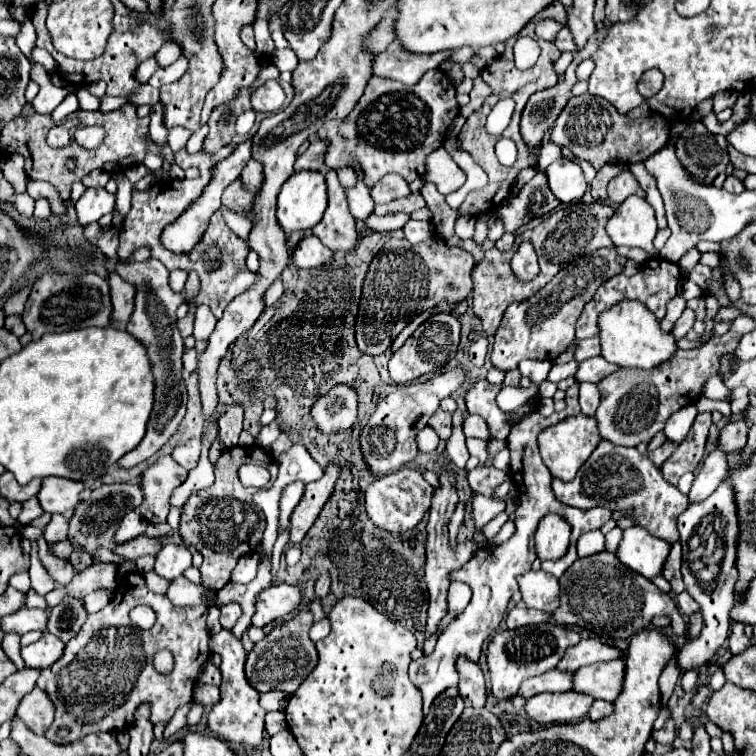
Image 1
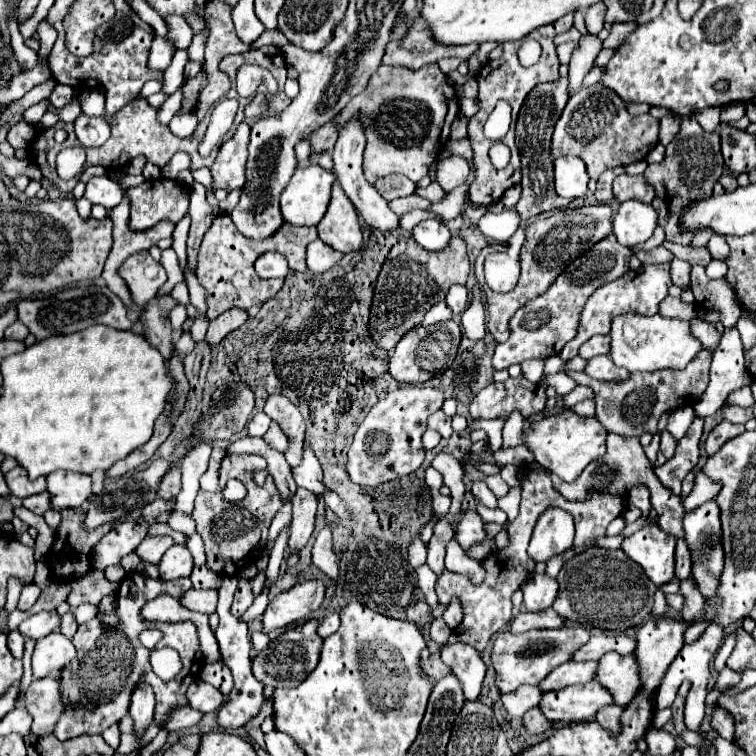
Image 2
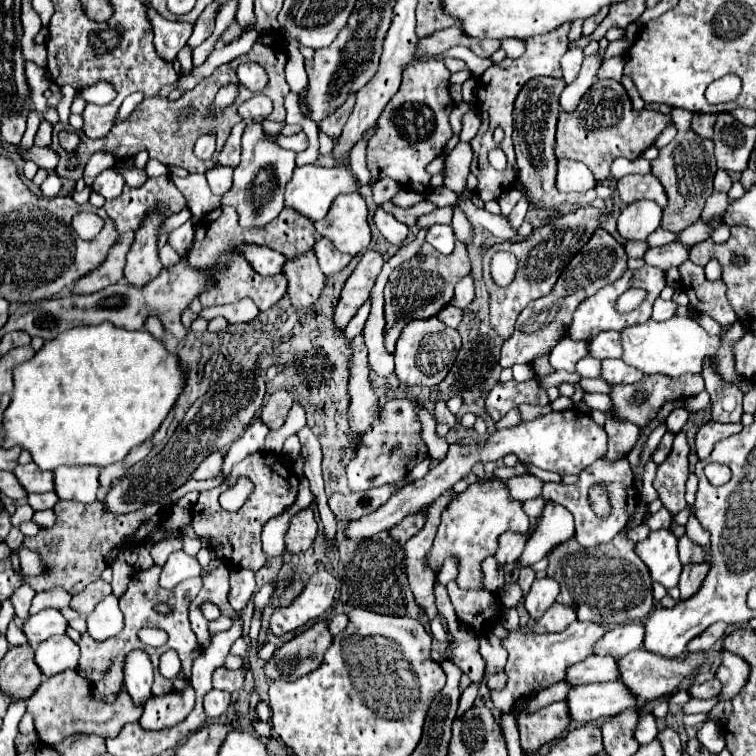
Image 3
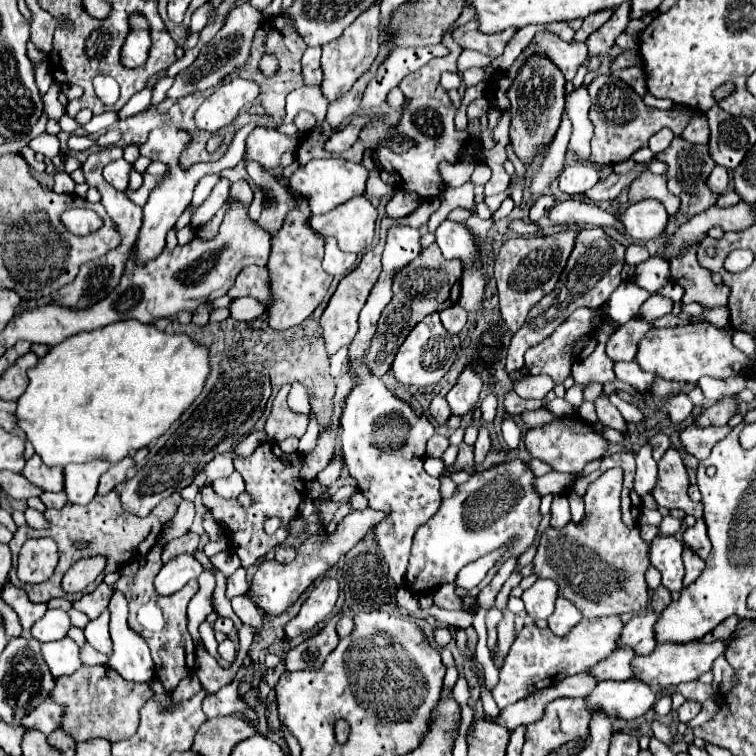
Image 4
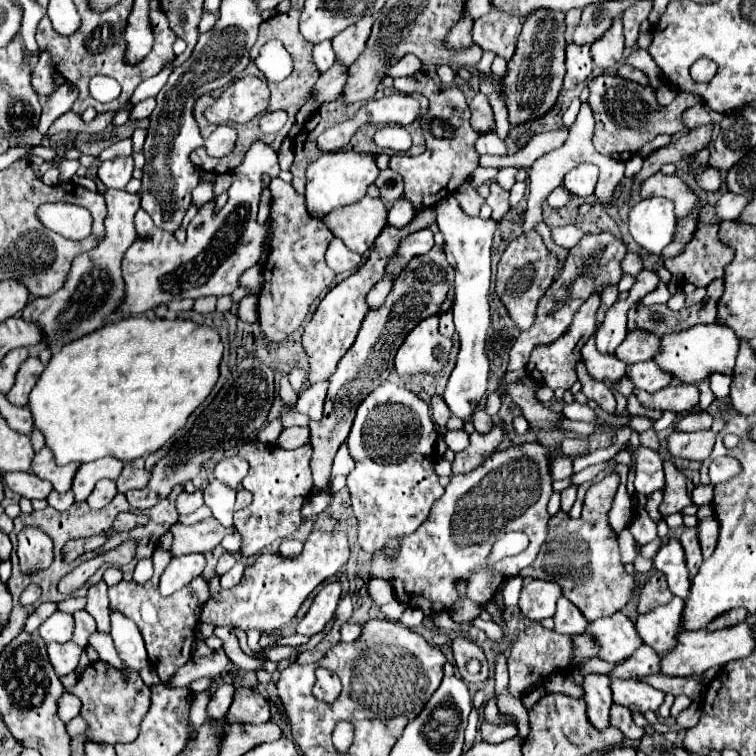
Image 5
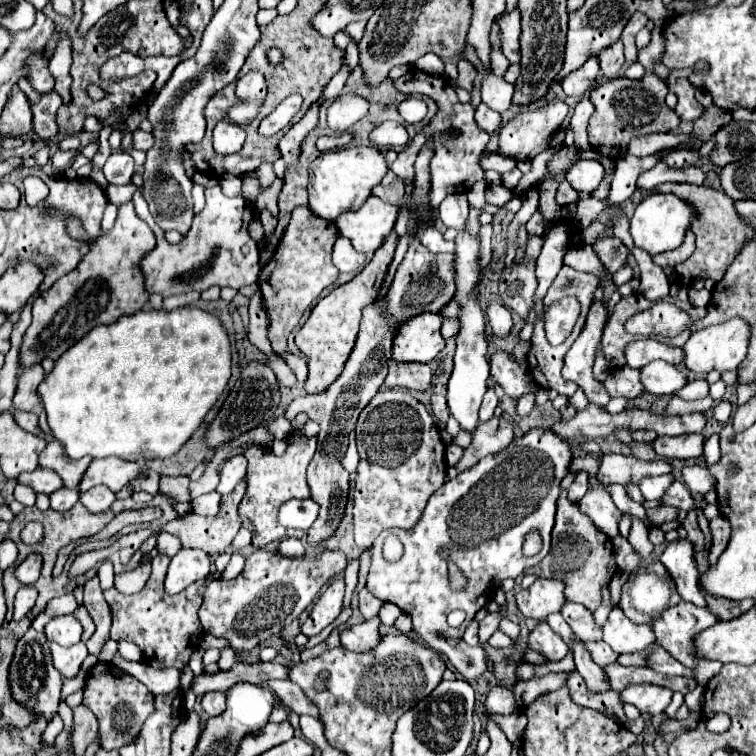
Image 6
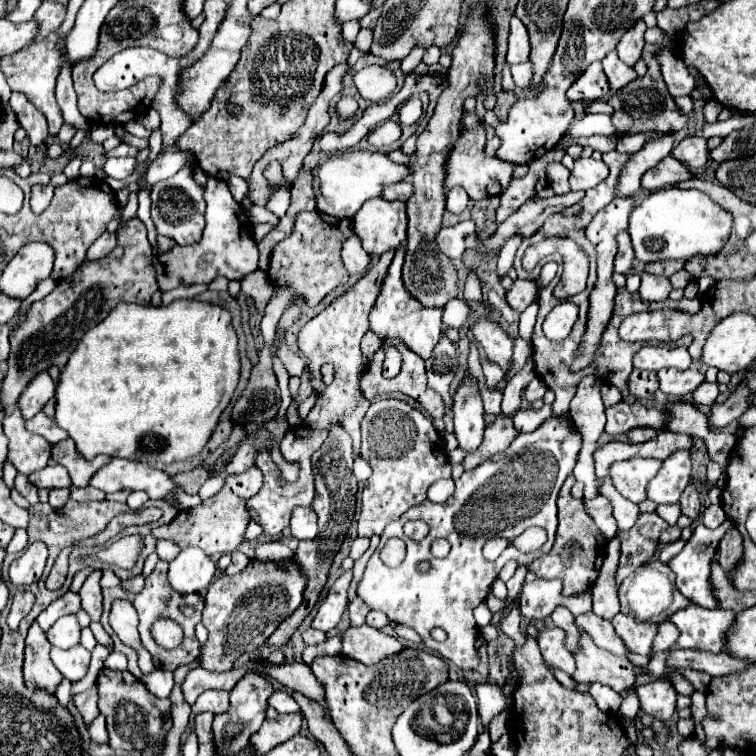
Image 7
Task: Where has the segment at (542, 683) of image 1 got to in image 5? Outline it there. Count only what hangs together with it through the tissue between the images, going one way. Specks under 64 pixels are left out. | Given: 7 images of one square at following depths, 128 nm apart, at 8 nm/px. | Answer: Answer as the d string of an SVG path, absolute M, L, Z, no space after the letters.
M642 644L628 660L622 664L616 664L608 676L612 678L640 678L648 674L658 674L660 672L660 656L646 644Z

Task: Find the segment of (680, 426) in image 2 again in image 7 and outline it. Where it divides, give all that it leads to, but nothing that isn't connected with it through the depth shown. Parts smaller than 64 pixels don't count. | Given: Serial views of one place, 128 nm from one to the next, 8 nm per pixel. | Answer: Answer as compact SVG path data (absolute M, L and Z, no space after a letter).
M704 382L704 384L700 384L700 388L696 388L696 392L692 392L693 404L712 405L718 395L718 384Z

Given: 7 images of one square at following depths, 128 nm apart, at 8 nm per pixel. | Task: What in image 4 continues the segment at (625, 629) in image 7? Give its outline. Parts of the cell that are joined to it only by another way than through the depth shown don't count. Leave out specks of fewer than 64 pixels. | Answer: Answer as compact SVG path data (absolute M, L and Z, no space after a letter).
M604 616L596 620L580 620L566 636L556 636L548 628L538 628L534 624L524 626L504 658L500 668L500 680L492 688L492 696L502 710L508 704L514 704L526 698L532 690L546 688L542 680L562 680L572 674L580 674L600 660L608 658L618 648L618 636L622 632L622 622L618 616Z

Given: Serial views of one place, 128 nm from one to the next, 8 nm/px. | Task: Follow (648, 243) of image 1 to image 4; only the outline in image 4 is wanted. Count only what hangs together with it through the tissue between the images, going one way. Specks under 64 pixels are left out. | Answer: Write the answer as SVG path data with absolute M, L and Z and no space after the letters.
M640 200L636 204L630 204L628 210L622 214L622 222L626 232L638 240L654 240L658 238L668 222L668 214L658 200Z

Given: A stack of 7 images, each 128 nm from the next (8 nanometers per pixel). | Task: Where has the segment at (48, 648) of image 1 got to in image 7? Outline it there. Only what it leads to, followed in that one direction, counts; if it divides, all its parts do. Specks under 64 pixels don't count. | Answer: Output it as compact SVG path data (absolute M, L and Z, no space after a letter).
M78 644L76 648L70 648L70 650L62 650L62 648L54 646L50 650L50 658L52 658L54 666L62 672L62 676L68 678L70 682L82 680L88 672L90 652L82 644Z

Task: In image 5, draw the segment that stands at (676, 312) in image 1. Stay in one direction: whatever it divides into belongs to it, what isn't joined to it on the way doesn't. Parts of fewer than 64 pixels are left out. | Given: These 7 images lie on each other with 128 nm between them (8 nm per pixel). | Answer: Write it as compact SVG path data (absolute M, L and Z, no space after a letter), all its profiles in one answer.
M662 282L658 288L656 288L656 292L652 292L652 294L648 294L642 302L646 304L646 306L652 306L652 304L666 304L670 300L670 292L668 292L668 288L666 288L666 284Z

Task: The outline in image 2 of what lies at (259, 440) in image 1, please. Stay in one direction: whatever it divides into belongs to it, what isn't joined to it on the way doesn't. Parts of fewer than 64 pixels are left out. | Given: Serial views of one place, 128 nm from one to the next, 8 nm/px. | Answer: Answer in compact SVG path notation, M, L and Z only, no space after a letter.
M272 422L272 426L268 428L268 432L264 434L264 440L266 440L266 444L268 444L270 448L274 448L274 450L284 452L284 450L288 448L288 438L286 438L286 434L280 430L280 426L278 426L276 422Z

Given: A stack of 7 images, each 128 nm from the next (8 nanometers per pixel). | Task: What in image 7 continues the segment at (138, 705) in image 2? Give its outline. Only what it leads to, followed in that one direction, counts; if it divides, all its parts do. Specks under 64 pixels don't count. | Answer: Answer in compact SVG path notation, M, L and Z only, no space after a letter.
M112 652L106 662L104 662L106 668L110 670L126 670L126 656L122 652Z

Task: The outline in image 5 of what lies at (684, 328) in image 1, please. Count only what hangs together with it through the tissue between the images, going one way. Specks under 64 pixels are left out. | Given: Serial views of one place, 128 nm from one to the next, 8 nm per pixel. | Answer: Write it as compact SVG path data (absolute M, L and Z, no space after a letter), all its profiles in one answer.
M700 410L700 412L694 412L690 416L686 416L678 426L676 430L682 430L682 432L698 432L698 430L710 430L714 418L708 414L708 410Z

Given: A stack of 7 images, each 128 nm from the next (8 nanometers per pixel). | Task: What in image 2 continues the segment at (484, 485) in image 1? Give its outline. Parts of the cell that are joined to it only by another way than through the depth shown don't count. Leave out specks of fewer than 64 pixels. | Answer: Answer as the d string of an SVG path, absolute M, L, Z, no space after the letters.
M490 474L490 476L486 476L484 478L484 482L488 484L488 488L492 490L492 494L496 496L496 498L502 498L502 496L506 496L508 494L508 484L500 478L500 474Z

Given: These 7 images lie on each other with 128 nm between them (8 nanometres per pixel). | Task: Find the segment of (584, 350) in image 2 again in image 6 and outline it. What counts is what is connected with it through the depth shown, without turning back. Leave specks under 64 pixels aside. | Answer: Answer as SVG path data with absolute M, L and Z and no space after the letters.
M644 338L644 340L636 340L636 342L628 344L628 348L624 350L624 358L630 368L642 368L654 360L664 360L668 364L678 366L678 364L682 364L684 352L682 352L682 348L666 346L652 338Z

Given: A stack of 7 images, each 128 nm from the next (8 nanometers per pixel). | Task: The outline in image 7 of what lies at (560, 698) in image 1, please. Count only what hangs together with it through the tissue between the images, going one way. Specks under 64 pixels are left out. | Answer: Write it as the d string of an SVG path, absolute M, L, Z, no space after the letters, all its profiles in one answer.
M654 680L636 688L640 708L656 720L670 720L676 710L676 690L668 680Z

